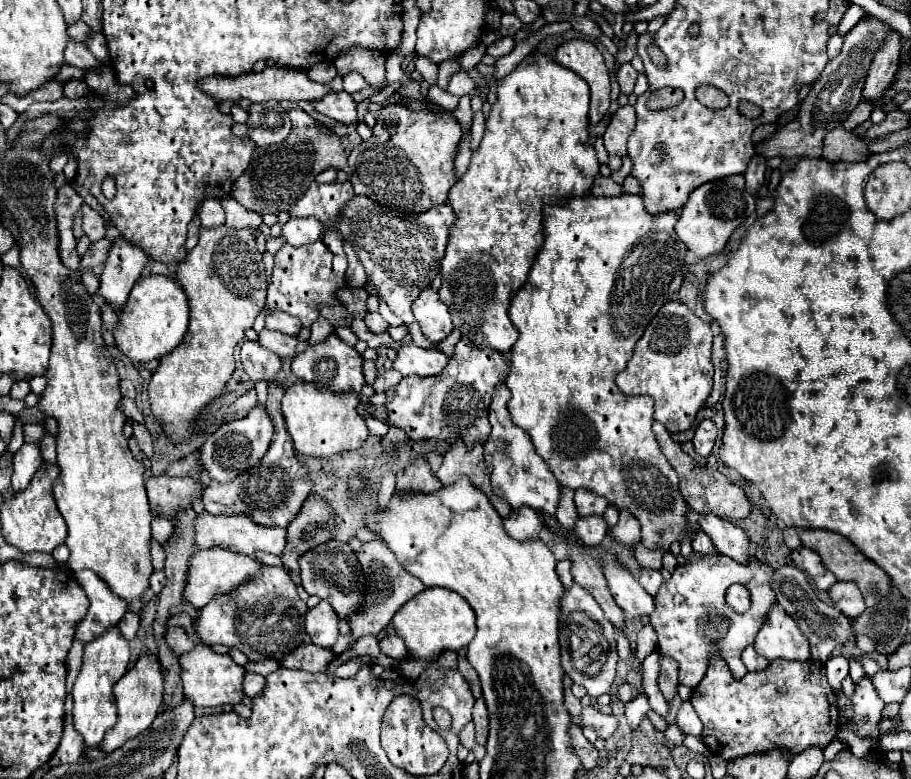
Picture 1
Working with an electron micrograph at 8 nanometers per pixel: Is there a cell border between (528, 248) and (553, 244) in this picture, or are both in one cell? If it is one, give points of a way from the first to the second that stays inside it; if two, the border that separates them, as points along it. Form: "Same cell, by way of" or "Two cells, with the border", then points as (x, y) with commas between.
Two cells, with the border (522, 287), (526, 283), (528, 273), (544, 244), (542, 211), (546, 206)

